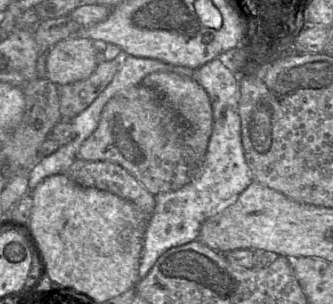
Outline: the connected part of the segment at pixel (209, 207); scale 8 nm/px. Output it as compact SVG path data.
M226 54L193 69L190 77L208 93L213 108L214 129L204 161L195 177L180 190L158 193L149 220L139 265L140 279L152 269L167 250L198 240L202 224L221 212L254 182L247 165L241 137L239 115L240 77L224 62Z

